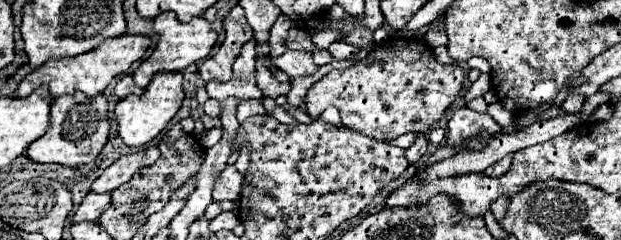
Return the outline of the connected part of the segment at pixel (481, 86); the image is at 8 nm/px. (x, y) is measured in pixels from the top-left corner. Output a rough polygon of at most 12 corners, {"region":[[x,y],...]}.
{"region":[[482,73],[466,92],[467,102],[492,88],[490,74]]}

